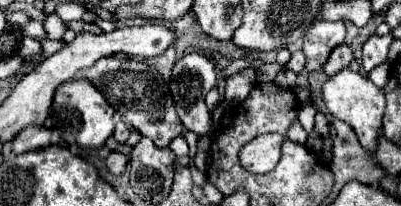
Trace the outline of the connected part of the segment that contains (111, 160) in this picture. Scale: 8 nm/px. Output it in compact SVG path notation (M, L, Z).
M109 153L109 157L107 157L107 169L115 175L121 175L127 169L127 163L129 163L129 159L123 153Z

